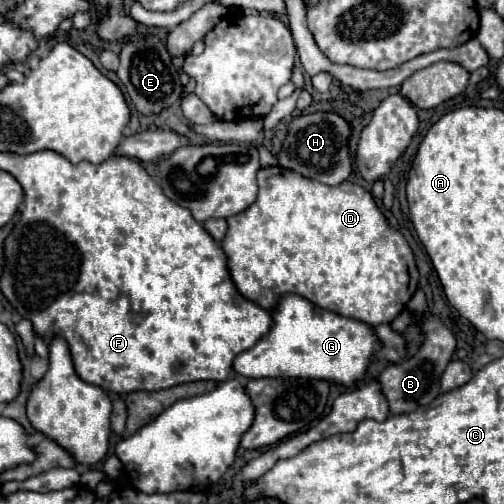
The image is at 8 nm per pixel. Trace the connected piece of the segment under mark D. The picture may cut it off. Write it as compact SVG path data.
M281 166L261 168L257 172L257 182L257 200L241 214L227 218L227 236L221 242L227 256L227 270L237 290L267 312L275 308L283 294L299 294L323 310L369 326L393 322L413 296L411 272L415 270L415 288L419 274L409 244L389 226L375 198L357 184L343 182L339 186L327 186Z

